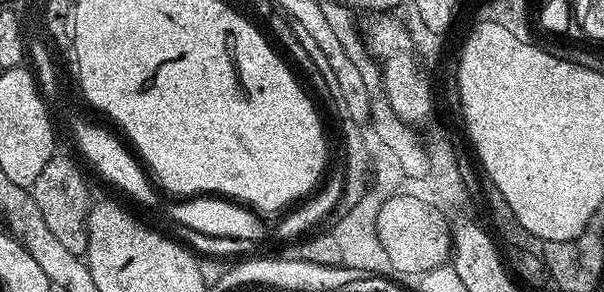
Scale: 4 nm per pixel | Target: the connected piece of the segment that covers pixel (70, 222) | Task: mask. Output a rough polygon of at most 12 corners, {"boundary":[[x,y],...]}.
{"boundary":[[55,153],[32,194],[44,225],[85,256],[92,198],[81,169]]}

